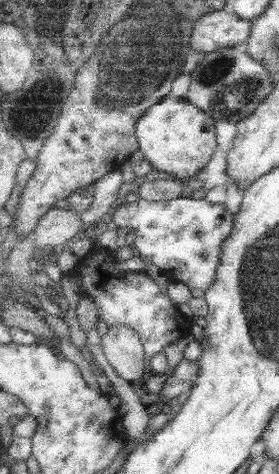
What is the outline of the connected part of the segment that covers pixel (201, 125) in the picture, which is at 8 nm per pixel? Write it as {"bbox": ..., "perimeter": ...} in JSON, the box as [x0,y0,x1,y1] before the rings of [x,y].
{"bbox":[135,94,217,181],"perimeter":[[[169,94],[138,119],[135,126],[138,150],[156,170],[187,181],[198,175],[213,155],[217,145],[215,121],[184,98]]]}

